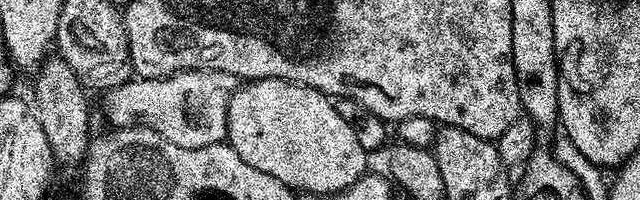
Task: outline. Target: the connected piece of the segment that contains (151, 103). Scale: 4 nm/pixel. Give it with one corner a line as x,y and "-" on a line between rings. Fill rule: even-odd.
183,70
179,74
169,74
165,78
135,76
102,95
103,114
112,122
112,127
148,126
153,132
165,136
169,144
178,144
180,148
218,146
227,137
227,106
231,102
232,94
240,86
240,79
220,70

